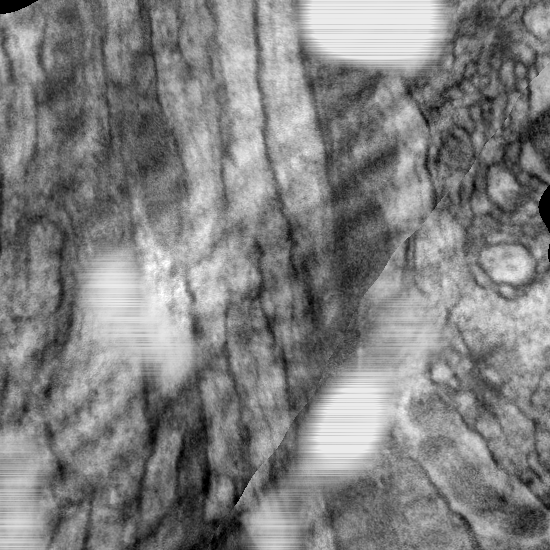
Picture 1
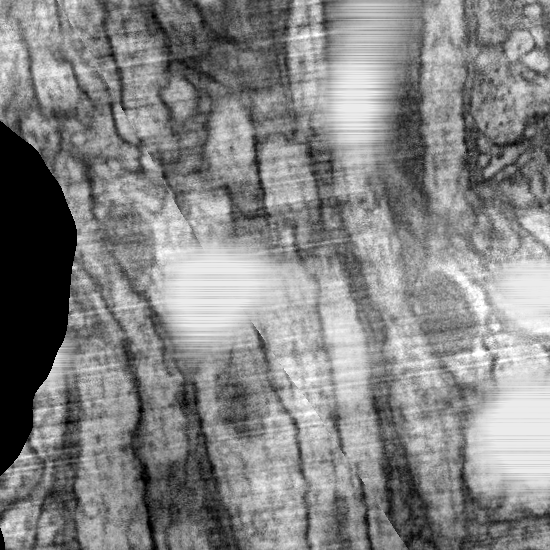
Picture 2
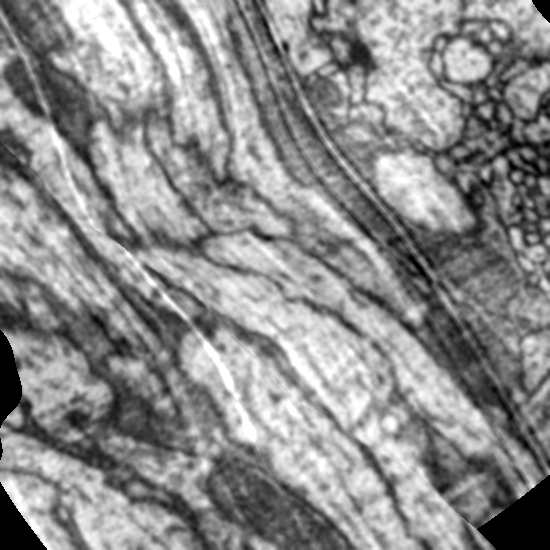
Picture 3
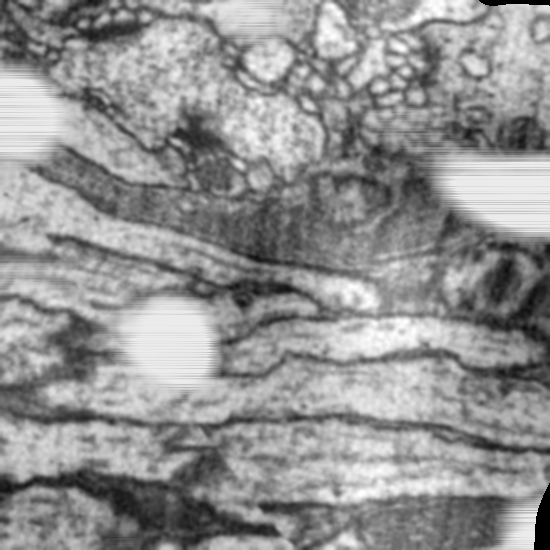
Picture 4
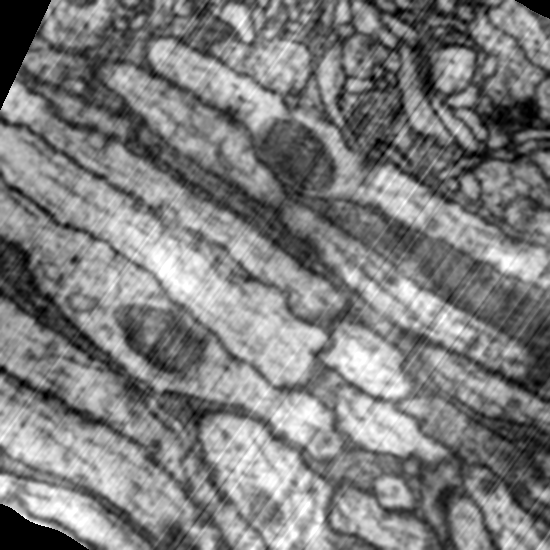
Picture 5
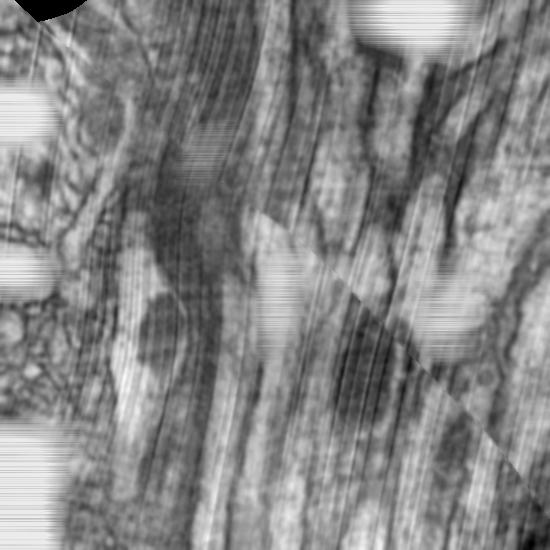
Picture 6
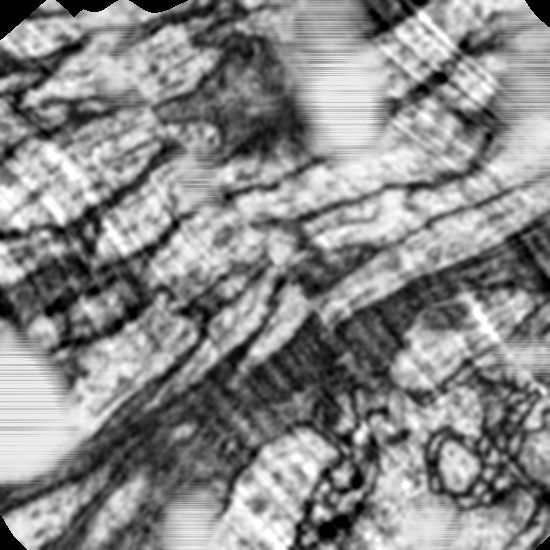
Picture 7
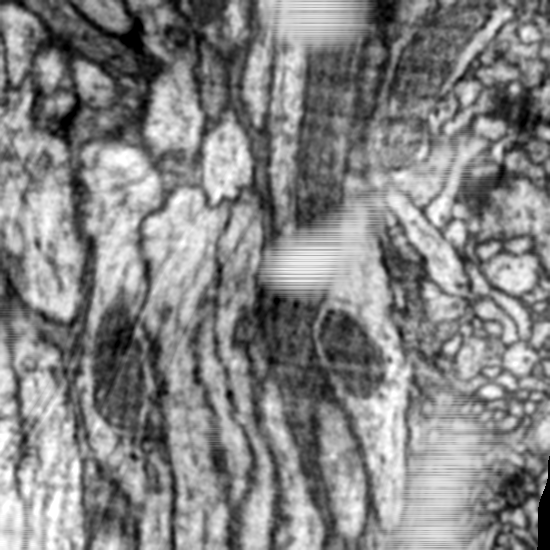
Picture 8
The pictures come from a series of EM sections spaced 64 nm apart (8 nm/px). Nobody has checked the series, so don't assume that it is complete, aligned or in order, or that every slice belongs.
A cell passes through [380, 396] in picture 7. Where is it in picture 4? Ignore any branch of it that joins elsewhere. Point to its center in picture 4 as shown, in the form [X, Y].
[260, 178]

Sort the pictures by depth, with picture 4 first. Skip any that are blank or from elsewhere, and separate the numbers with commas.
4, 3, 7, 1, 6, 8, 5, 2

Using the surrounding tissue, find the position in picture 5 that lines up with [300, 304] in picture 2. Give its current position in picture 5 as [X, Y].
[248, 292]

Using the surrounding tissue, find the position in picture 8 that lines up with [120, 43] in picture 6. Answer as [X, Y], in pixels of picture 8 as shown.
[428, 38]

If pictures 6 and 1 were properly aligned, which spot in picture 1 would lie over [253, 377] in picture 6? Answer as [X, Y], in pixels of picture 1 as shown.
[272, 147]

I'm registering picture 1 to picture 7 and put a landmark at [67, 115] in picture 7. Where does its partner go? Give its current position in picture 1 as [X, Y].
[46, 396]

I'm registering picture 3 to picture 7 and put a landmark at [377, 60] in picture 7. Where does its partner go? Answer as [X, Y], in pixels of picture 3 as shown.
[322, 481]

